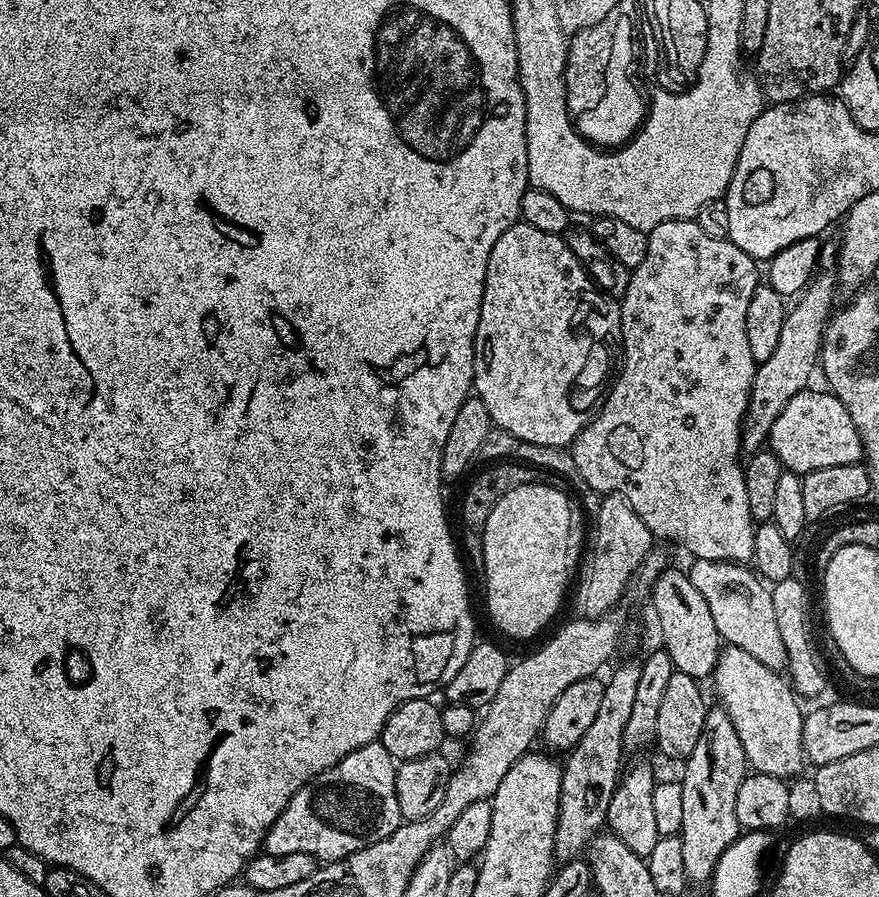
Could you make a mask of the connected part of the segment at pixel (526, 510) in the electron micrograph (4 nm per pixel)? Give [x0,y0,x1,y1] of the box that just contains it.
[484,482,572,640]

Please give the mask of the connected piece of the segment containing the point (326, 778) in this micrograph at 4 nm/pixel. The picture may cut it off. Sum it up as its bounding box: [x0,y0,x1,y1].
[262,740,402,862]

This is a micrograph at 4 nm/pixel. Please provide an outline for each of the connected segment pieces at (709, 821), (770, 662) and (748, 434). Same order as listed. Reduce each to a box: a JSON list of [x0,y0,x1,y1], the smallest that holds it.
[[678,706,750,881],[686,559,788,669],[742,243,838,453]]

